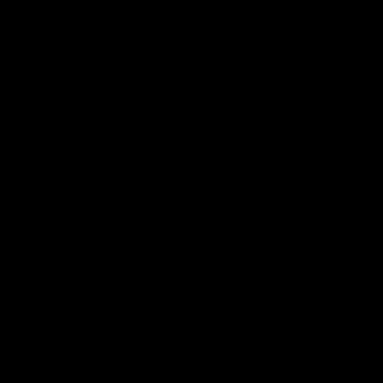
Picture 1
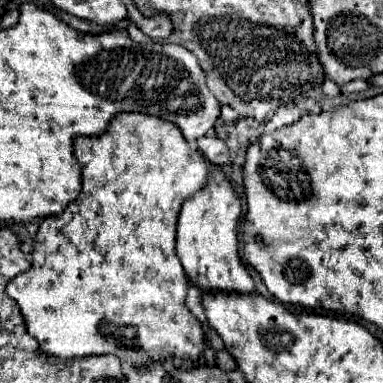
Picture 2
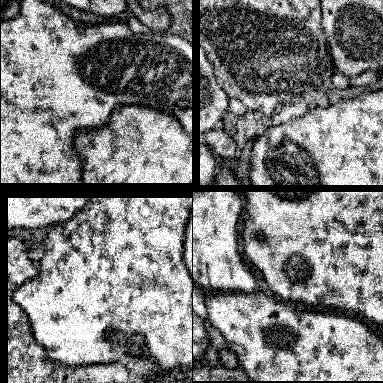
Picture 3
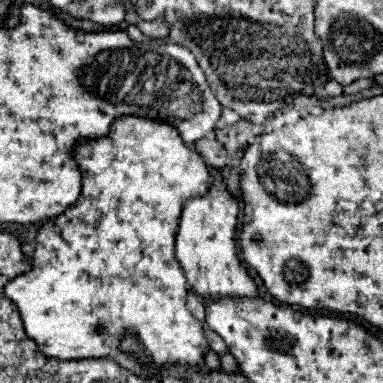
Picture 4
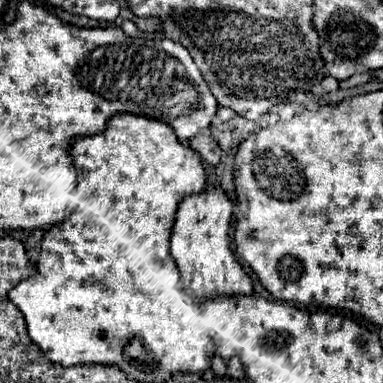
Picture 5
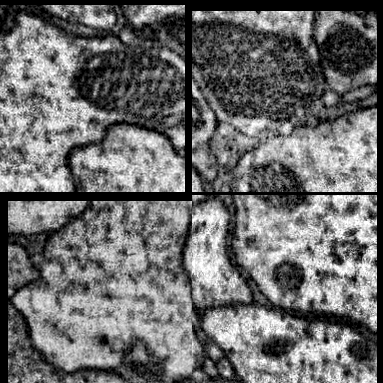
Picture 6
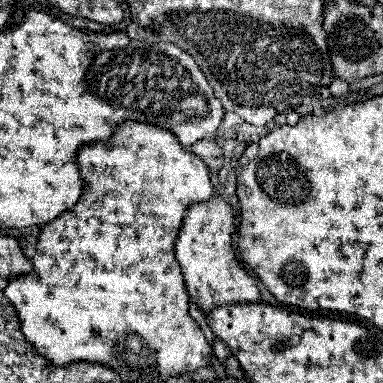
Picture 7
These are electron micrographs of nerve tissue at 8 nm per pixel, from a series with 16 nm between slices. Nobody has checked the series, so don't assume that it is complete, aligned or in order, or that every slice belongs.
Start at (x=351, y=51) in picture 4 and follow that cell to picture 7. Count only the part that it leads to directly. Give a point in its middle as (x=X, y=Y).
(x=365, y=42)

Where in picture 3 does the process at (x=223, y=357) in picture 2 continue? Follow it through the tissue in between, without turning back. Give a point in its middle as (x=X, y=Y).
(x=228, y=358)

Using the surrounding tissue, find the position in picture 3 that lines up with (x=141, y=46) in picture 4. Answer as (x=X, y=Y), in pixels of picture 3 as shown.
(x=141, y=37)

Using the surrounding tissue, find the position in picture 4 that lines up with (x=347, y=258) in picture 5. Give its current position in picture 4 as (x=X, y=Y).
(x=352, y=262)

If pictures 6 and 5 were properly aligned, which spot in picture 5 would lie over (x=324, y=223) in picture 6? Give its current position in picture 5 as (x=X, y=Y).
(x=325, y=216)

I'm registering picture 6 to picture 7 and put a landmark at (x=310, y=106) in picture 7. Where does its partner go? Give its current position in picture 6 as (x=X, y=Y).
(x=304, y=117)

